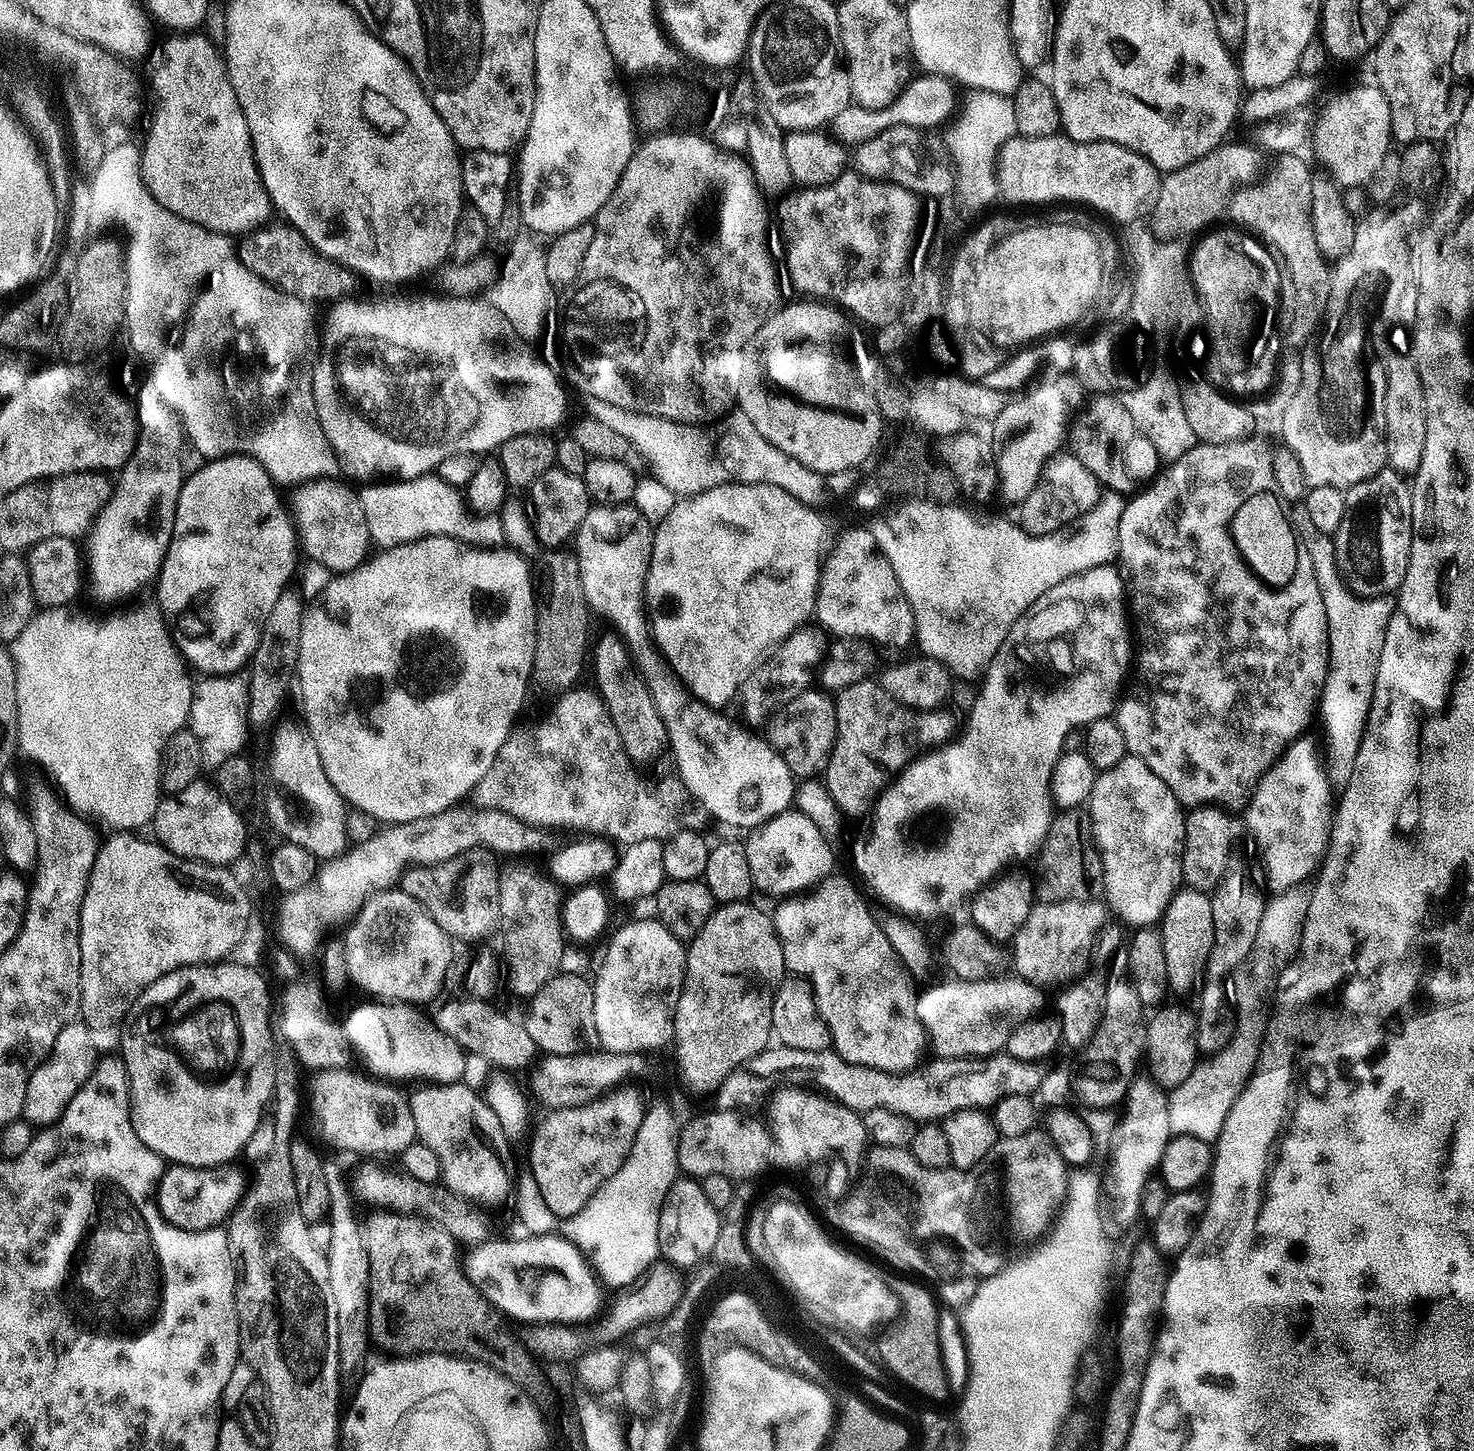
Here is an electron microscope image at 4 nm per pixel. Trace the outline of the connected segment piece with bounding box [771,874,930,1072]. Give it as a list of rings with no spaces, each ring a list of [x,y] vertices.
[[[833,874],[825,880],[820,881],[815,888],[811,889],[806,895],[799,895],[797,898],[788,898],[781,901],[776,908],[776,912],[771,913],[772,921],[776,927],[778,938],[782,942],[782,954],[784,955],[784,967],[793,977],[803,978],[812,985],[812,993],[818,1006],[818,1014],[826,1022],[830,1030],[832,1048],[841,1056],[846,1058],[846,1062],[854,1062],[858,1066],[882,1070],[883,1072],[910,1072],[925,1059],[925,1050],[929,1047],[930,1037],[927,1029],[924,1028],[920,1015],[916,1013],[916,998],[918,995],[917,985],[912,979],[912,975],[906,970],[906,966],[894,954],[894,946],[890,946],[890,938],[886,938],[881,921],[872,917],[872,912],[868,909],[866,901],[860,897],[855,886],[844,876]]]

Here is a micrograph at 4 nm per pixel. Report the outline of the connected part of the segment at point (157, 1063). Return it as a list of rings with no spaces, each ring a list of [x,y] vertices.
[[[217,962],[215,964],[192,964],[189,968],[176,968],[170,974],[166,974],[162,978],[158,978],[158,982],[154,982],[149,986],[141,996],[132,1003],[132,1009],[128,1011],[128,1015],[122,1021],[120,1032],[120,1049],[119,1055],[122,1057],[126,1070],[128,1071],[128,1094],[132,1106],[132,1125],[138,1134],[138,1138],[142,1138],[142,1142],[152,1152],[158,1155],[166,1162],[172,1164],[185,1164],[190,1168],[204,1168],[207,1170],[216,1170],[221,1166],[219,1164],[228,1164],[235,1156],[239,1157],[244,1151],[244,1147],[250,1142],[252,1135],[258,1130],[261,1120],[265,1119],[266,1113],[269,1111],[270,1105],[274,1100],[276,1091],[276,1050],[274,1047],[274,1039],[272,1040],[272,1032],[274,1036],[274,1000],[268,997],[268,984],[263,971],[255,968],[247,968],[246,966],[238,966],[231,962]]]

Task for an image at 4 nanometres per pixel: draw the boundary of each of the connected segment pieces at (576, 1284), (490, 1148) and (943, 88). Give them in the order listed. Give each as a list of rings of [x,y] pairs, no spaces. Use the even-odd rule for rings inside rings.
[[[524,1234],[521,1240],[493,1238],[469,1252],[462,1260],[464,1272],[509,1321],[525,1320],[529,1326],[580,1326],[600,1312],[605,1289],[589,1257],[563,1235]]]
[[[425,1083],[416,1093],[408,1096],[410,1114],[414,1114],[416,1139],[430,1146],[442,1162],[442,1183],[445,1188],[473,1204],[489,1206],[509,1199],[513,1181],[508,1178],[504,1162],[506,1137],[495,1112],[487,1105],[479,1091],[467,1088],[467,1083]]]
[[[920,74],[917,80],[912,78],[907,81],[904,89],[898,94],[898,98],[890,102],[890,106],[867,108],[853,102],[846,110],[842,110],[842,114],[836,116],[830,128],[836,139],[845,146],[855,146],[866,142],[874,138],[874,134],[882,134],[882,130],[890,130],[890,126],[899,124],[921,130],[936,130],[934,128],[939,124],[947,125],[957,111],[958,101],[956,102],[955,90],[957,91],[953,81],[947,76]]]

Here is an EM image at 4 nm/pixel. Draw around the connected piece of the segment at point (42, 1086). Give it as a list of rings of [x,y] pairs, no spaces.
[[[83,1022],[67,1024],[54,1038],[54,1046],[41,1064],[30,1074],[30,1083],[26,1086],[26,1102],[24,1103],[23,1119],[33,1126],[51,1126],[60,1119],[60,1116],[70,1106],[70,1098],[82,1090],[86,1078],[94,1070],[98,1059],[96,1044],[92,1041],[93,1029]]]

